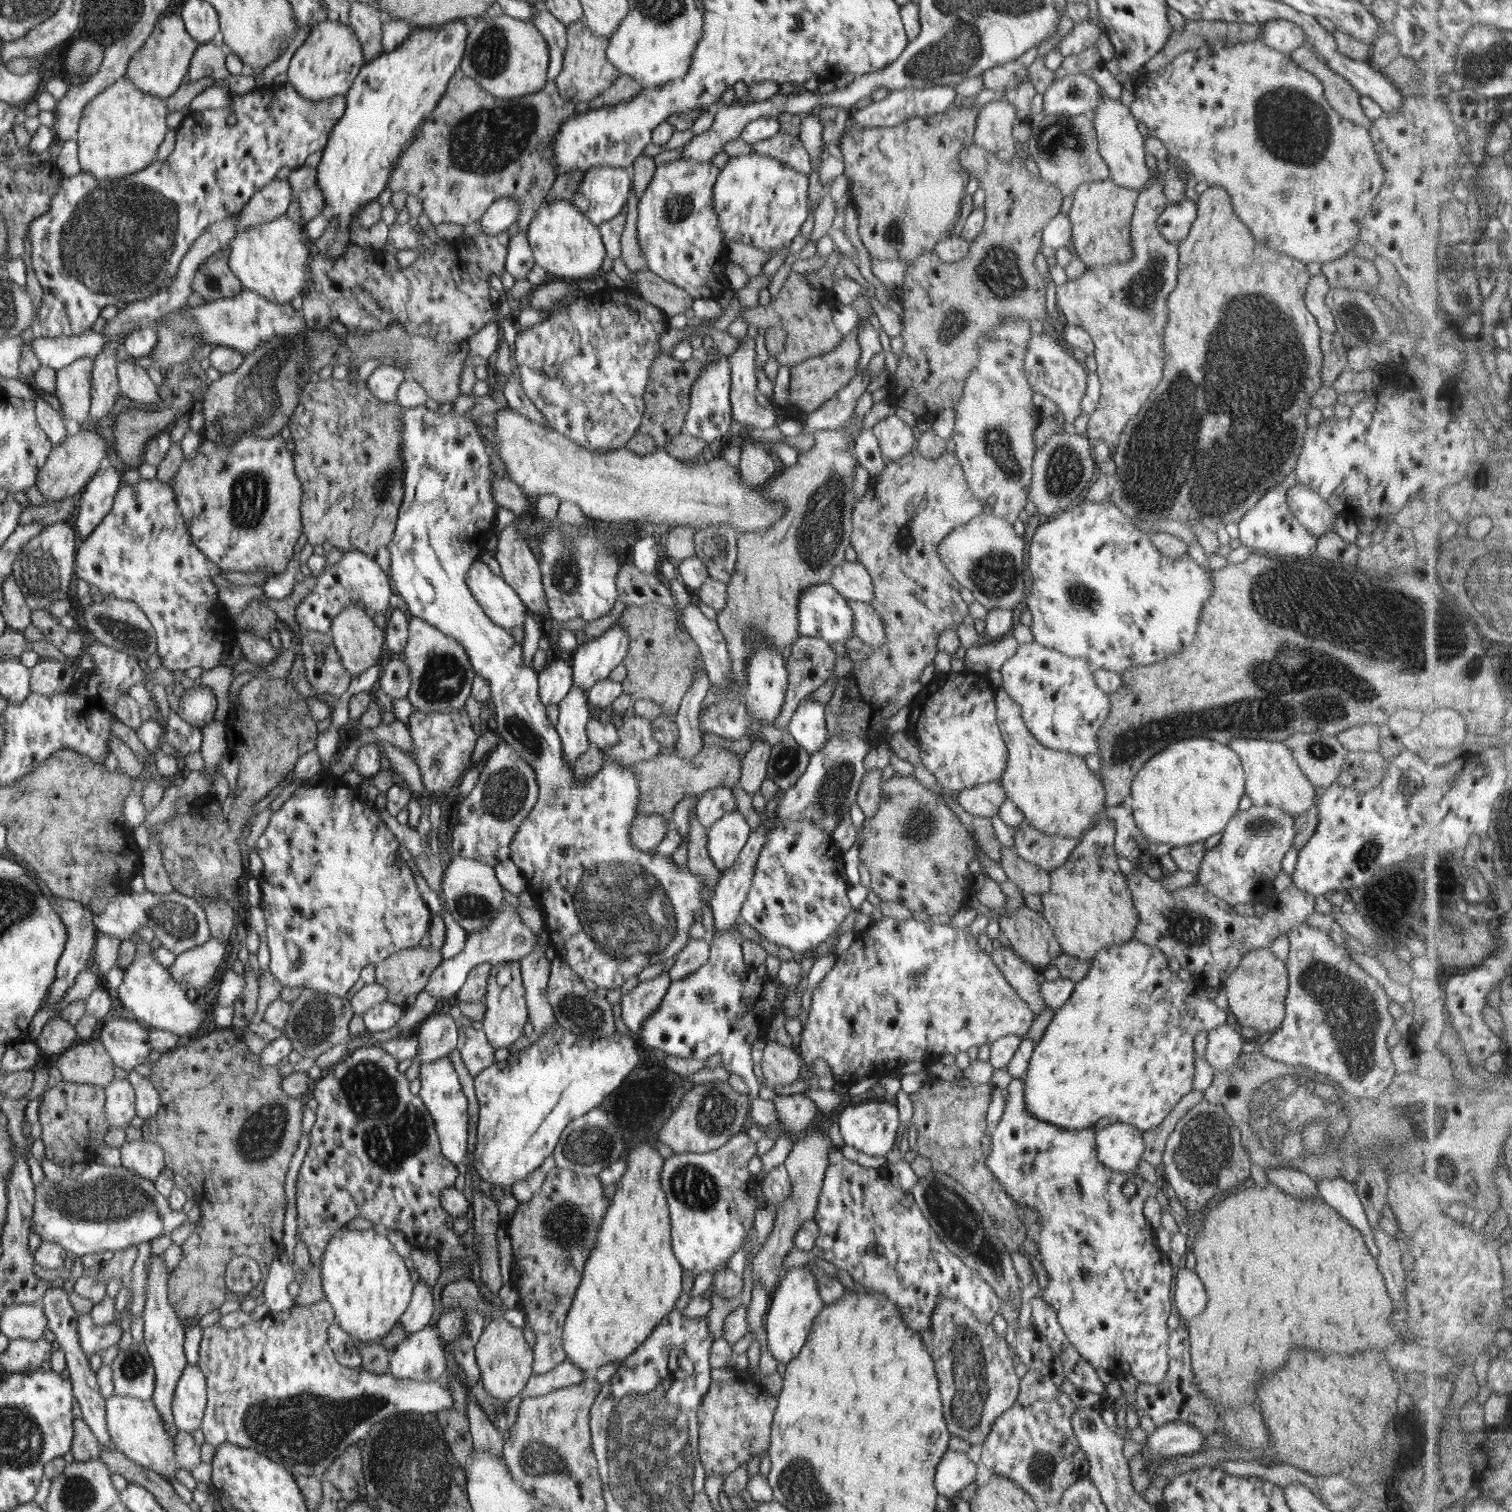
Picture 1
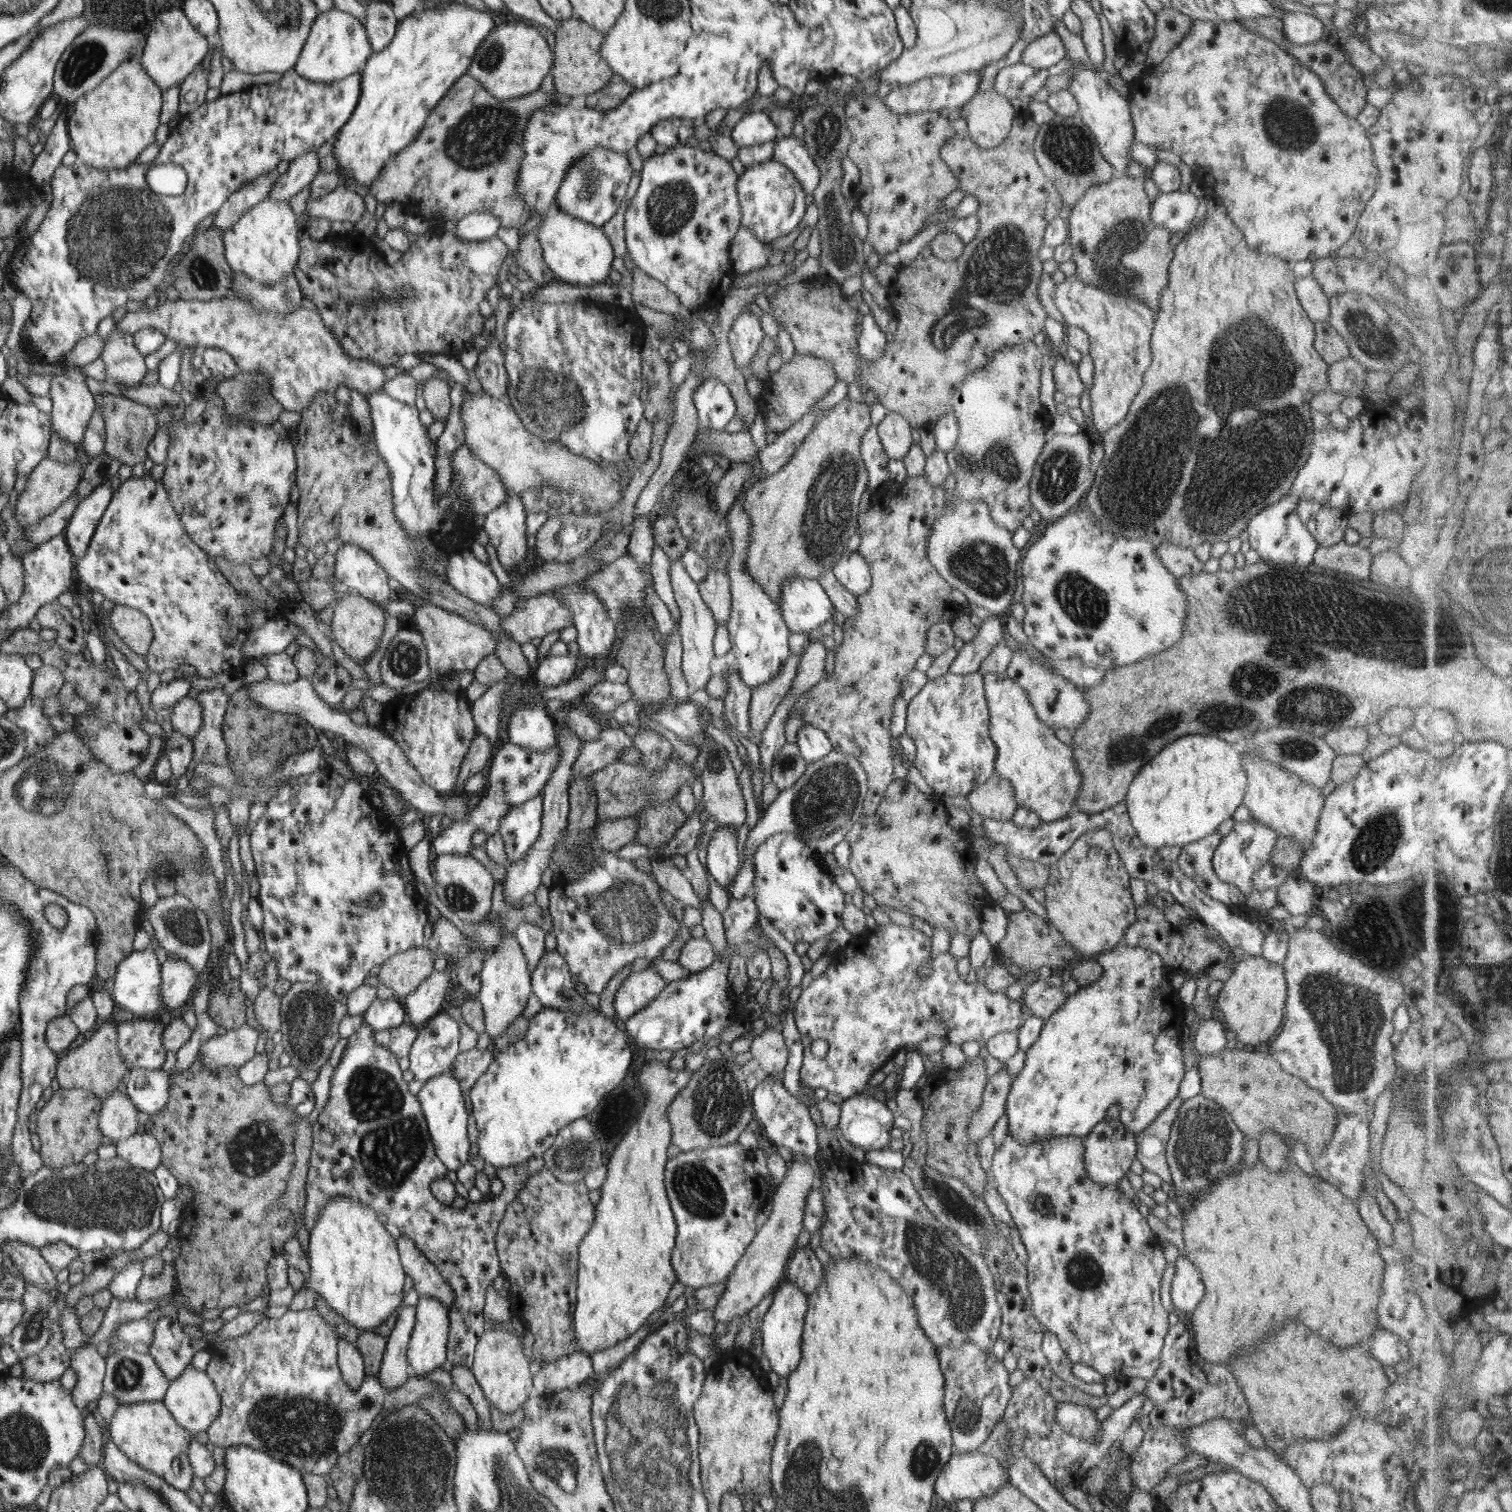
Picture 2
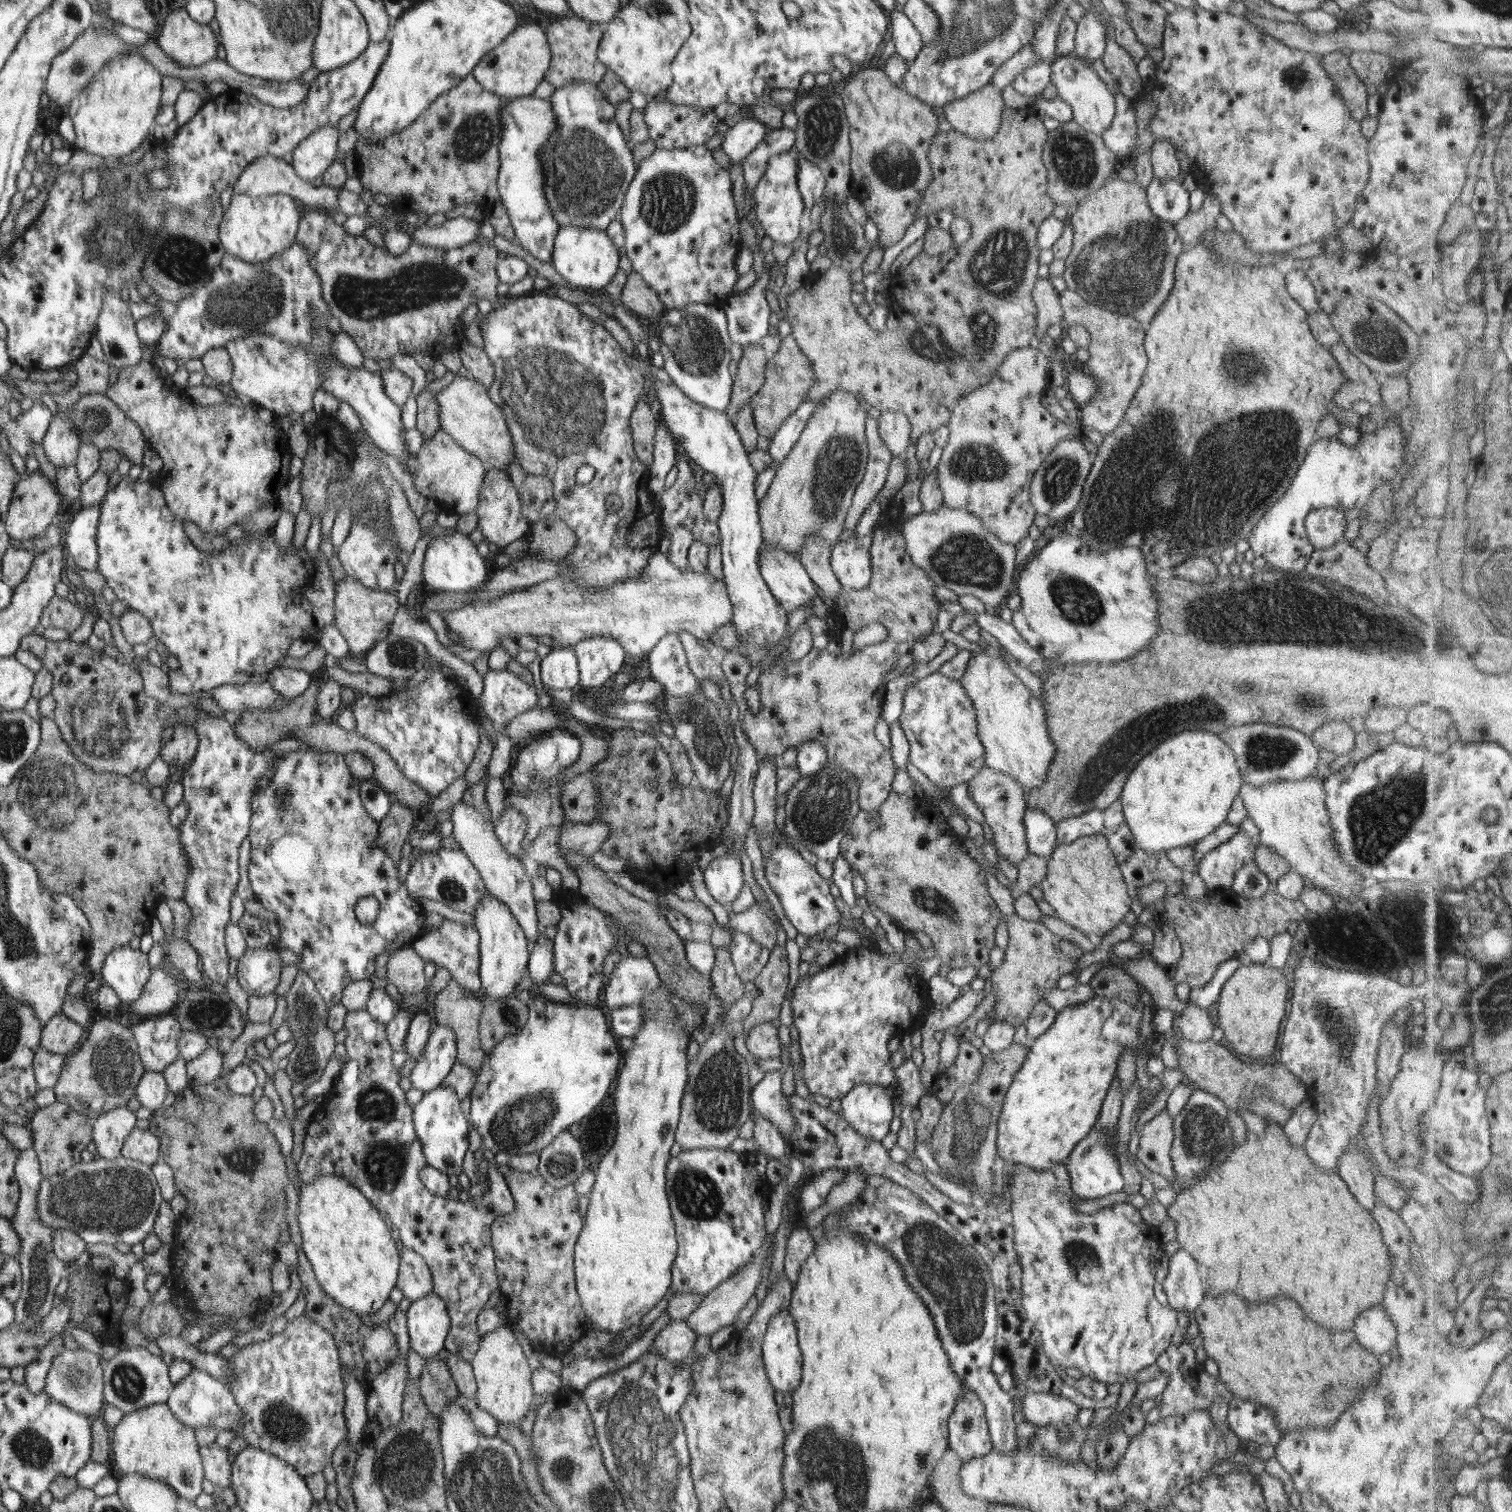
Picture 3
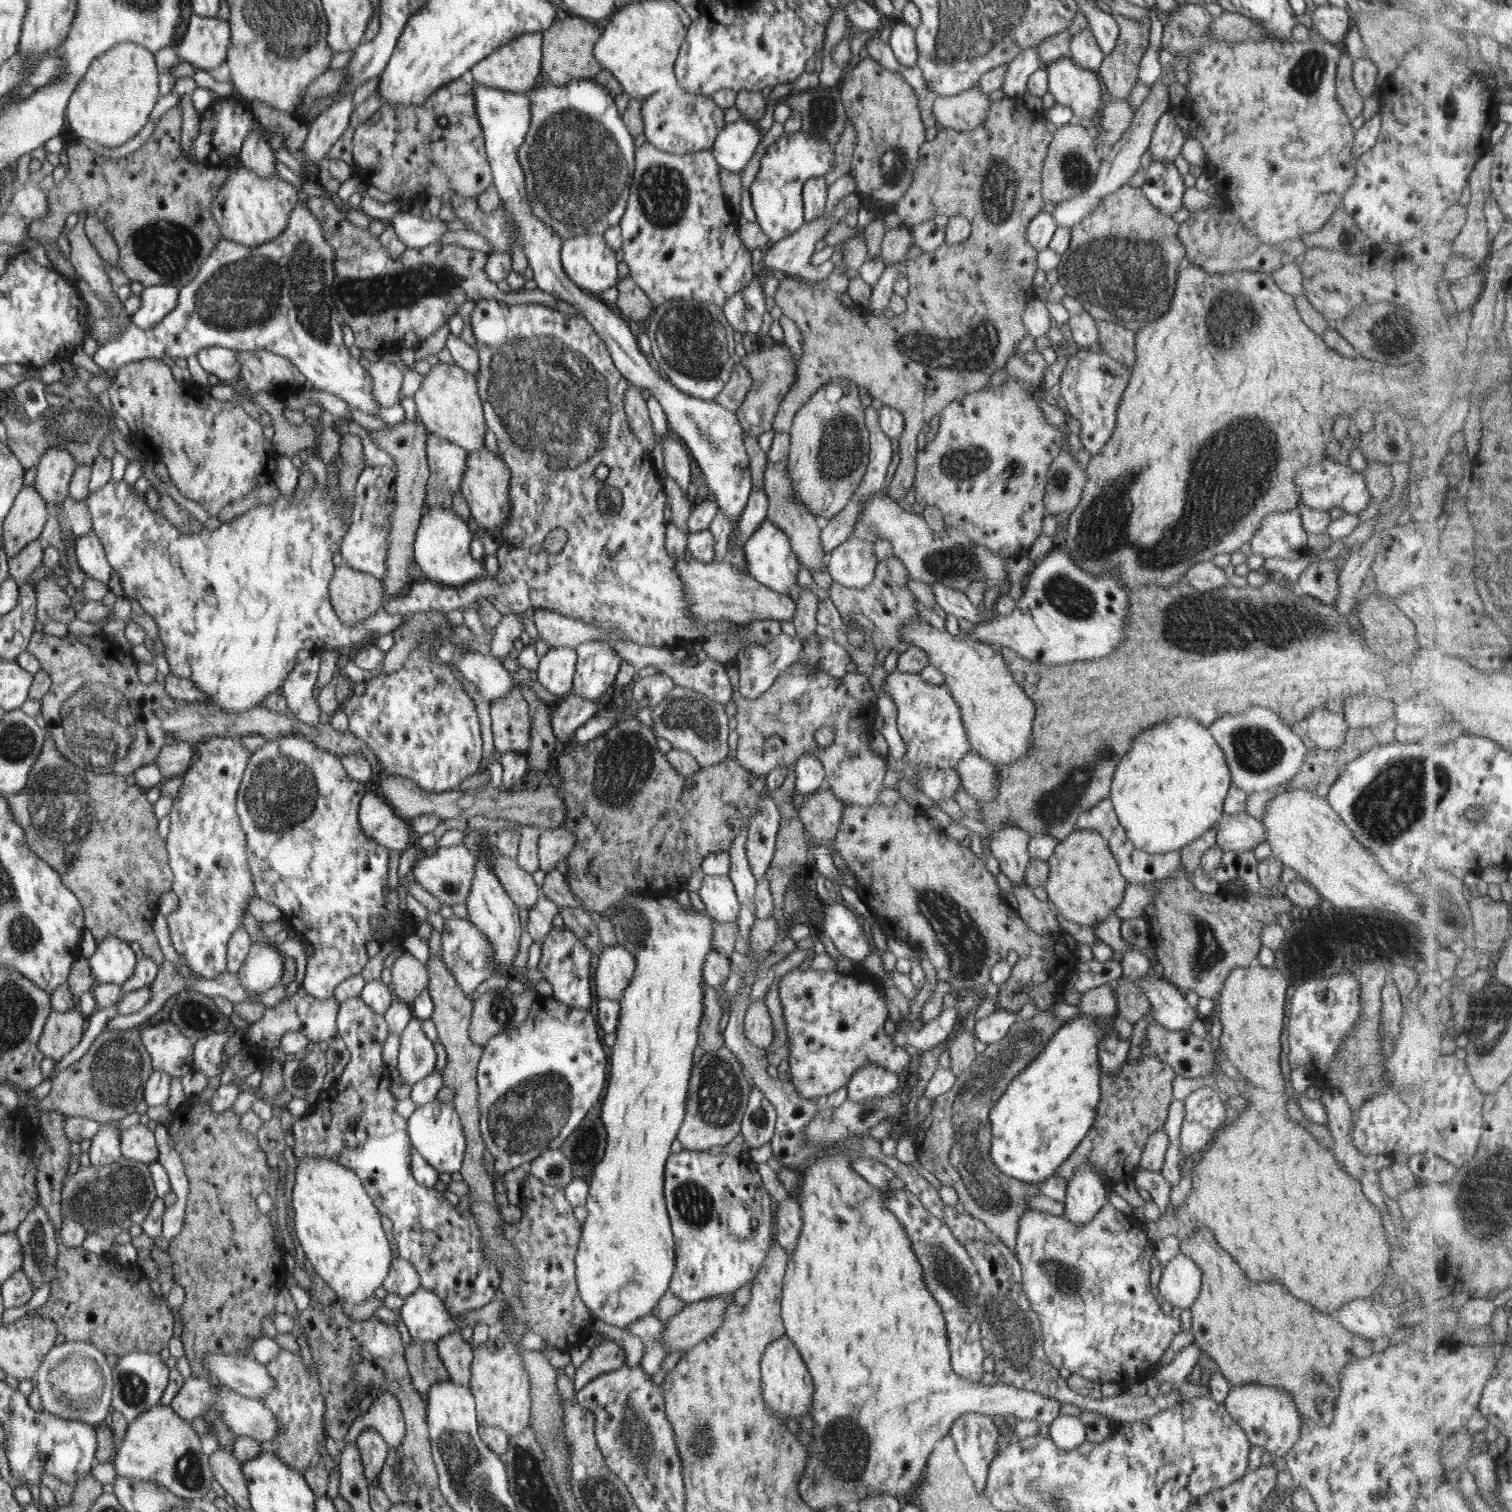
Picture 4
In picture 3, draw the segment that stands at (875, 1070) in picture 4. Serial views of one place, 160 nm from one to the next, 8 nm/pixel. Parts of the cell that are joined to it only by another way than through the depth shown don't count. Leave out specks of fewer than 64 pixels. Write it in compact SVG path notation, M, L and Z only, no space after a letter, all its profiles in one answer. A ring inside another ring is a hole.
M857 1085L840 1099L844 1121L864 1139L881 1142L897 1113L897 1095L888 1087Z

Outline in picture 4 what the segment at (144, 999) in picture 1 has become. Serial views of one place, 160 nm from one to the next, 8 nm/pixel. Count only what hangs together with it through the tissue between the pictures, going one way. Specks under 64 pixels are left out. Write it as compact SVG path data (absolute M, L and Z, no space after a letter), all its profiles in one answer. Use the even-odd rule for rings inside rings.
M107 936L96 943L95 952L88 958L96 983L124 985L135 974L138 961L130 944Z

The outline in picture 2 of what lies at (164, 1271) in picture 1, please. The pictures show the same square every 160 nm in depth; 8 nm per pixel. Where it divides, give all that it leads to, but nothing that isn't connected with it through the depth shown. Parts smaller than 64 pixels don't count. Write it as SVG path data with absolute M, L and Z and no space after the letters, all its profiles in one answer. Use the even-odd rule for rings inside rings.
M164 1315L155 1322L153 1335L152 1342L146 1344L150 1347L149 1354L152 1355L160 1370L163 1371L166 1380L171 1383L191 1364L192 1357L196 1354L196 1344L194 1344L194 1339L183 1331L183 1325L178 1319L175 1320Z

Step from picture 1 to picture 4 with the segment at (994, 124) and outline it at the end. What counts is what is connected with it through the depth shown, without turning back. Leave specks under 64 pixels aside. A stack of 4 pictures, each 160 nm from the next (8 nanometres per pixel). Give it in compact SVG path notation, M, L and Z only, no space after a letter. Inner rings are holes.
M978 87L952 97L940 96L934 100L932 112L940 128L956 131L974 131L988 117L989 94Z

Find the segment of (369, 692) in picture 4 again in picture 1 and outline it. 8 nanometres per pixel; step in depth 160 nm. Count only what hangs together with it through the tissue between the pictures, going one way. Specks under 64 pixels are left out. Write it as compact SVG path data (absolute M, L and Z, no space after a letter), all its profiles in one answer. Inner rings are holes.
M464 707L448 713L416 711L410 716L408 728L413 740L412 758L421 770L421 779L427 790L440 792L456 784L464 768L468 768L478 740Z

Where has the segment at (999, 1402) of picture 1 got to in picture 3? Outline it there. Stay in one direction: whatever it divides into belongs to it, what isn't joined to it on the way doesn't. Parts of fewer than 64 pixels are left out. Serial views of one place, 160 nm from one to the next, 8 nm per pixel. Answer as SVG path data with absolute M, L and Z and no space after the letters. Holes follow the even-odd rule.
M968 1388L957 1400L948 1426L950 1448L965 1462L993 1450L985 1406L976 1391Z

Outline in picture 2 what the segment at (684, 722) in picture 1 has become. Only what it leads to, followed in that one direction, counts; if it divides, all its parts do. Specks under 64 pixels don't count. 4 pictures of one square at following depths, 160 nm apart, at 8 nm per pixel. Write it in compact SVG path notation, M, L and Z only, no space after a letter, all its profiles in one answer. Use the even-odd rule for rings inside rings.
M681 559L672 560L670 565L670 583L672 583L674 600L680 608L682 618L680 621L680 635L682 637L682 671L690 691L704 690L708 680L710 680L710 662L714 657L713 638L717 624L713 618L713 613L708 609L701 598L698 583L692 581L686 572Z

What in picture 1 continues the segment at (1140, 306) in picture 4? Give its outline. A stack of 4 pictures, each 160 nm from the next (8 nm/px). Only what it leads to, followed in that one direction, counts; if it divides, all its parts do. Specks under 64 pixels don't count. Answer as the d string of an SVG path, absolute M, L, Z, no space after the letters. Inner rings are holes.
M1110 178L1104 181L1084 182L1073 194L1069 219L1072 225L1070 248L1088 267L1111 262L1124 262L1134 256L1132 251L1131 220L1139 192L1120 187Z

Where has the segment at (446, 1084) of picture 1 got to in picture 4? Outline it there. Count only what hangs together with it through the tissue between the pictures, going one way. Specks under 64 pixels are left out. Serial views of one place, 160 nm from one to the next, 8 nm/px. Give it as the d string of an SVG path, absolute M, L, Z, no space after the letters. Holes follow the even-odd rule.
M432 1100L424 1106L418 1106L407 1120L407 1131L410 1132L409 1140L414 1149L420 1153L426 1162L437 1171L452 1174L458 1172L466 1157L467 1138L462 1132L460 1114L451 1102L438 1102Z

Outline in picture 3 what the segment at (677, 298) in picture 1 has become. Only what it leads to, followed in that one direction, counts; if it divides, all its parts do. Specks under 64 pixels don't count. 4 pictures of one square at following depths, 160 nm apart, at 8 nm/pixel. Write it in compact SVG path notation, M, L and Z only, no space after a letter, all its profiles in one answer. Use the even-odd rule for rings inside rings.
M636 271L627 276L626 284L621 291L622 306L634 316L660 316L666 309L659 294Z

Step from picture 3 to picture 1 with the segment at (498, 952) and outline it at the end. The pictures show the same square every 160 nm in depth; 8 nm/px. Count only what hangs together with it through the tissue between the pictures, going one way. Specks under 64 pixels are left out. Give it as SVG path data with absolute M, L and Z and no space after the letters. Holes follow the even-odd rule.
M510 960L493 965L484 1002L487 1009L482 1029L486 1032L488 1042L494 1049L509 1048L510 1045L519 1040L520 1034L524 1030L524 1024L528 1020L527 1000L524 1000L522 966L519 961Z

